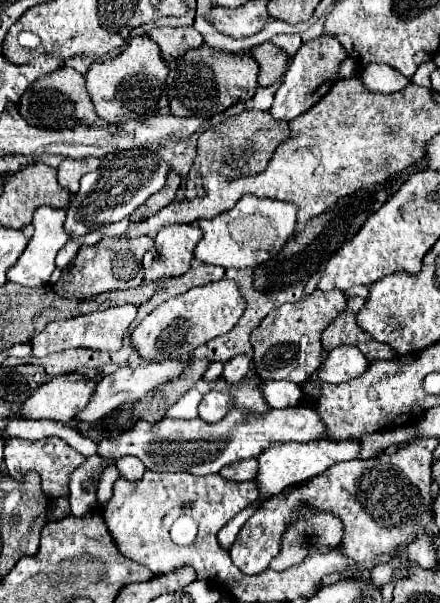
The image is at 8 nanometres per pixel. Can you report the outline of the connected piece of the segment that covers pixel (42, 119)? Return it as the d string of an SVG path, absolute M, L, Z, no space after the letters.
M61 66L51 74L45 74L43 78L37 78L27 92L19 100L19 112L21 116L35 126L45 128L69 128L69 126L93 126L97 122L97 114L93 110L93 104L89 102L89 94L85 90L85 78L69 68Z

